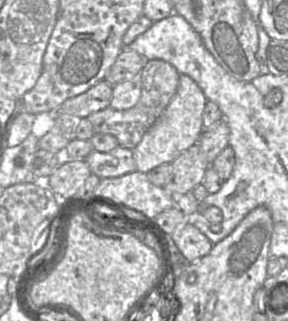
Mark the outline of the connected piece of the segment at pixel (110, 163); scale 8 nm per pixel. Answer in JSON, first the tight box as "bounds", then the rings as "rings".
{"bounds":[86,146,137,179],"rings":[[[121,146],[107,153],[93,150],[86,157],[86,161],[91,173],[100,179],[119,177],[137,171],[132,150]]]}

